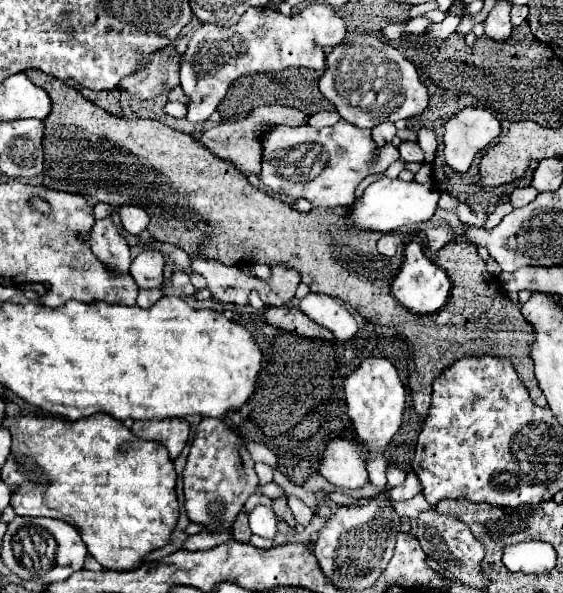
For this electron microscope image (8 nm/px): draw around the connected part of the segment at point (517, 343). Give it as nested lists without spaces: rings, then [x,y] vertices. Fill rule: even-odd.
[[[42,74],[42,88],[48,90],[48,94],[50,94],[50,98],[52,98],[52,112],[50,112],[48,118],[44,120],[46,130],[44,130],[44,172],[42,172],[44,178],[42,178],[42,186],[52,188],[52,190],[64,190],[64,192],[72,192],[72,194],[90,196],[90,198],[96,198],[96,200],[100,200],[100,202],[108,202],[108,204],[112,204],[112,206],[124,206],[124,204],[142,206],[142,208],[150,214],[150,218],[152,218],[152,220],[150,220],[150,234],[152,234],[156,240],[160,240],[160,242],[170,242],[170,244],[174,244],[174,246],[186,250],[188,254],[190,254],[190,250],[192,250],[194,254],[202,254],[204,258],[216,260],[216,262],[226,264],[226,266],[234,266],[234,264],[240,264],[240,262],[246,262],[246,264],[260,262],[260,264],[268,264],[268,266],[270,266],[270,264],[278,264],[278,262],[288,264],[288,266],[296,268],[296,270],[302,274],[302,282],[306,282],[312,292],[328,294],[328,296],[334,296],[334,298],[340,298],[340,300],[348,302],[362,318],[366,318],[366,320],[372,322],[372,324],[396,328],[396,330],[402,332],[402,334],[412,342],[412,346],[414,346],[416,372],[410,376],[410,390],[412,390],[412,398],[414,398],[414,408],[416,408],[416,412],[418,412],[420,416],[426,416],[426,414],[428,414],[434,378],[436,378],[440,372],[444,372],[444,370],[446,370],[452,362],[456,362],[458,358],[462,358],[462,356],[482,356],[482,354],[504,356],[504,358],[512,360],[512,366],[516,368],[518,376],[522,378],[524,386],[528,388],[530,398],[536,402],[536,406],[546,406],[546,398],[544,398],[544,394],[542,394],[540,388],[538,388],[538,382],[536,382],[536,378],[534,378],[532,358],[530,358],[530,344],[532,344],[532,340],[534,340],[534,338],[532,338],[532,336],[534,336],[532,326],[524,320],[524,316],[522,316],[522,312],[520,312],[520,306],[502,294],[500,282],[486,270],[486,264],[484,264],[484,260],[478,256],[476,246],[468,244],[468,240],[454,240],[456,254],[448,254],[446,250],[440,250],[440,252],[442,252],[442,254],[440,254],[440,266],[442,266],[444,270],[448,270],[448,278],[450,278],[450,282],[452,282],[452,292],[450,292],[448,304],[446,304],[442,310],[434,312],[432,316],[414,314],[414,312],[410,312],[408,308],[402,308],[402,306],[392,298],[392,294],[390,294],[390,274],[396,274],[396,272],[398,272],[398,264],[394,266],[394,264],[392,264],[394,260],[384,258],[382,254],[378,254],[376,242],[378,242],[380,234],[378,234],[378,232],[360,232],[360,228],[352,228],[352,230],[350,230],[350,228],[344,228],[344,224],[340,224],[340,216],[344,216],[346,208],[338,208],[338,212],[334,212],[334,210],[324,210],[324,208],[314,208],[312,212],[298,212],[298,210],[294,210],[288,202],[284,202],[282,198],[270,196],[266,190],[254,188],[254,186],[246,180],[246,176],[244,176],[234,164],[230,164],[230,162],[226,162],[226,160],[220,160],[220,158],[218,158],[216,154],[212,154],[206,146],[202,146],[198,140],[194,140],[192,136],[184,134],[184,132],[172,130],[172,128],[168,128],[166,124],[158,122],[158,120],[126,120],[126,118],[108,114],[108,112],[100,110],[96,104],[88,102],[84,96],[80,96],[74,88],[68,88],[62,80],[52,78],[52,76],[46,76],[46,74]],[[206,236],[210,236],[210,238],[214,238],[214,240],[210,240],[208,244],[202,244],[202,240],[204,240]]]

